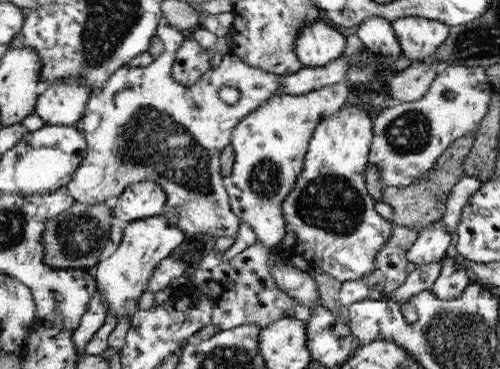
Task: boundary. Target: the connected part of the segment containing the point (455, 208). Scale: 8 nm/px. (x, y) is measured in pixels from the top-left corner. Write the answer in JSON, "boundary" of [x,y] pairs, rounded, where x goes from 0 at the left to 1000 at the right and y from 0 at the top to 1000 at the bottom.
{"boundary":[[[930,469],[922,488],[918,488],[900,528],[896,531],[896,547],[892,550],[890,583],[870,599],[872,615],[890,618],[894,629],[902,629],[910,637],[916,615],[918,596],[926,572],[926,558],[934,550],[936,537],[962,509],[962,485],[950,480],[950,474],[936,474]]]}

